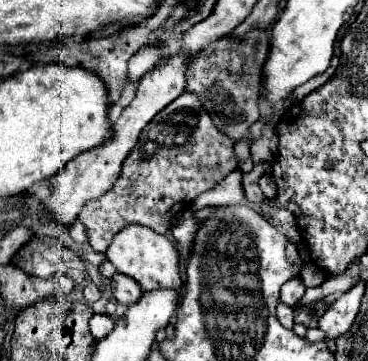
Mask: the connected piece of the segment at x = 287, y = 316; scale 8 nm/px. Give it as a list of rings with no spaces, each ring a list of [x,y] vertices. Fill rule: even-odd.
[[[279,303],[277,305],[277,317],[279,317],[279,321],[281,321],[283,327],[287,327],[287,329],[293,327],[293,309],[289,309],[283,303]]]

